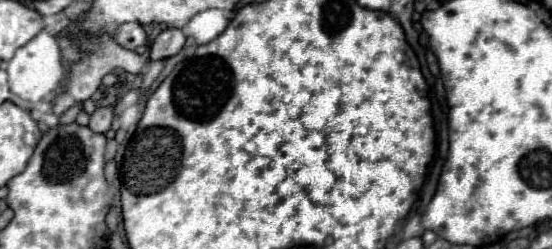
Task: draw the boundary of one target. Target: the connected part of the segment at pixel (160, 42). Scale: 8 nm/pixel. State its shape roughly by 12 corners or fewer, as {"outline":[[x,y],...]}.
{"outline":[[167,28],[151,46],[151,60],[171,58],[183,48],[183,30]]}

